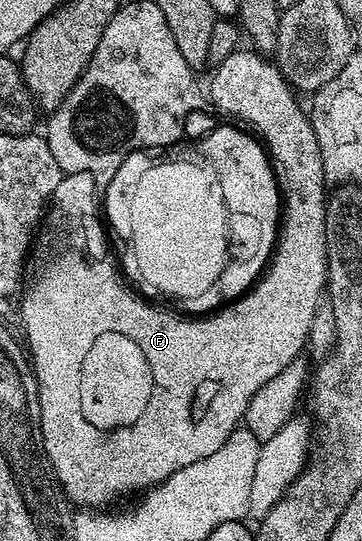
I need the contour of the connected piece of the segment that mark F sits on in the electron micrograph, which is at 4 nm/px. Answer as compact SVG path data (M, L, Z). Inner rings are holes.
M244 47L236 48L236 50L228 55L222 63L217 64L217 67L213 70L215 71L214 78L210 81L210 97L208 93L208 101L211 101L220 112L227 113L227 115L230 116L227 118L237 119L239 122L247 121L247 123L242 122L247 126L254 125L250 127L252 127L253 132L264 142L280 186L280 228L278 230L278 239L274 246L274 252L268 262L268 268L263 272L262 276L258 278L253 287L247 289L241 297L221 306L221 308L217 311L211 312L209 315L179 315L177 312L171 311L169 308L159 307L157 304L143 299L133 288L131 288L126 278L123 277L120 272L119 262L116 260L115 254L112 252L111 242L108 240L107 226L104 224L103 218L99 216L99 202L98 205L94 202L97 197L99 200L100 185L99 182L95 180L93 174L88 171L63 173L60 183L56 183L56 191L50 196L50 204L45 210L44 220L41 222L40 228L37 230L36 240L33 242L32 248L28 254L28 260L24 270L24 280L20 288L20 296L22 295L22 329L26 332L26 341L24 337L24 345L28 350L28 361L32 366L34 379L38 382L38 402L40 403L40 423L42 424L42 452L45 453L46 458L49 459L50 468L53 469L54 475L57 477L63 493L66 495L66 500L73 503L75 506L85 507L90 511L98 511L103 507L110 507L110 504L112 504L113 501L118 501L121 497L128 496L129 493L138 495L145 490L152 489L154 486L159 485L161 481L168 480L176 471L180 471L180 467L188 467L192 463L196 463L196 459L204 459L208 455L212 455L212 451L220 451L220 447L224 447L224 443L234 433L234 430L243 424L248 403L252 403L252 395L256 395L256 391L260 391L260 387L264 387L264 383L268 383L268 379L272 379L275 375L280 375L280 371L284 371L284 367L288 367L288 363L292 363L292 359L299 357L303 350L307 348L310 339L312 319L316 315L318 305L321 303L322 298L328 289L328 282L326 279L326 202L328 200L328 182L324 175L324 163L320 159L320 143L316 143L316 131L312 127L307 110L305 108L302 110L301 103L294 98L294 96L296 96L295 90L292 88L290 82L286 80L286 76L280 72L277 64L275 64L273 60L267 59L263 54L257 51L251 51L249 48L246 49L244 49Z

